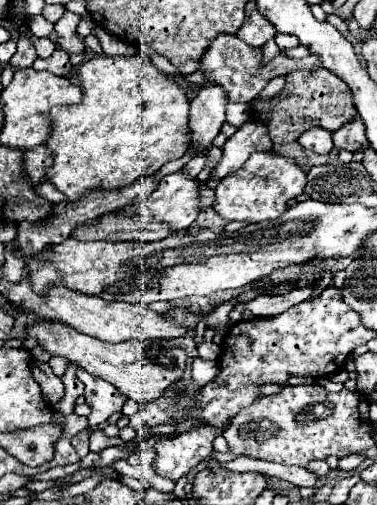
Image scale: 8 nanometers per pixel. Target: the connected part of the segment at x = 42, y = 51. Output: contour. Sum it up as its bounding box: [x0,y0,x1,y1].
[32,37,56,59]

